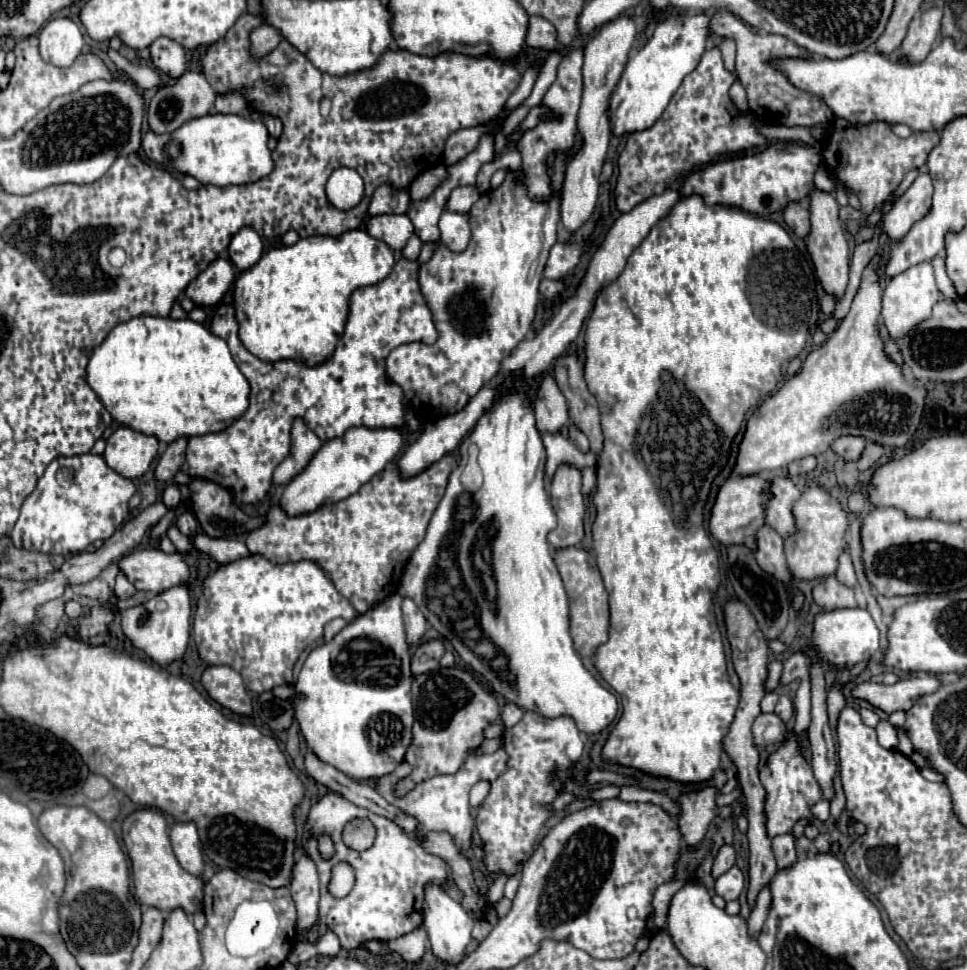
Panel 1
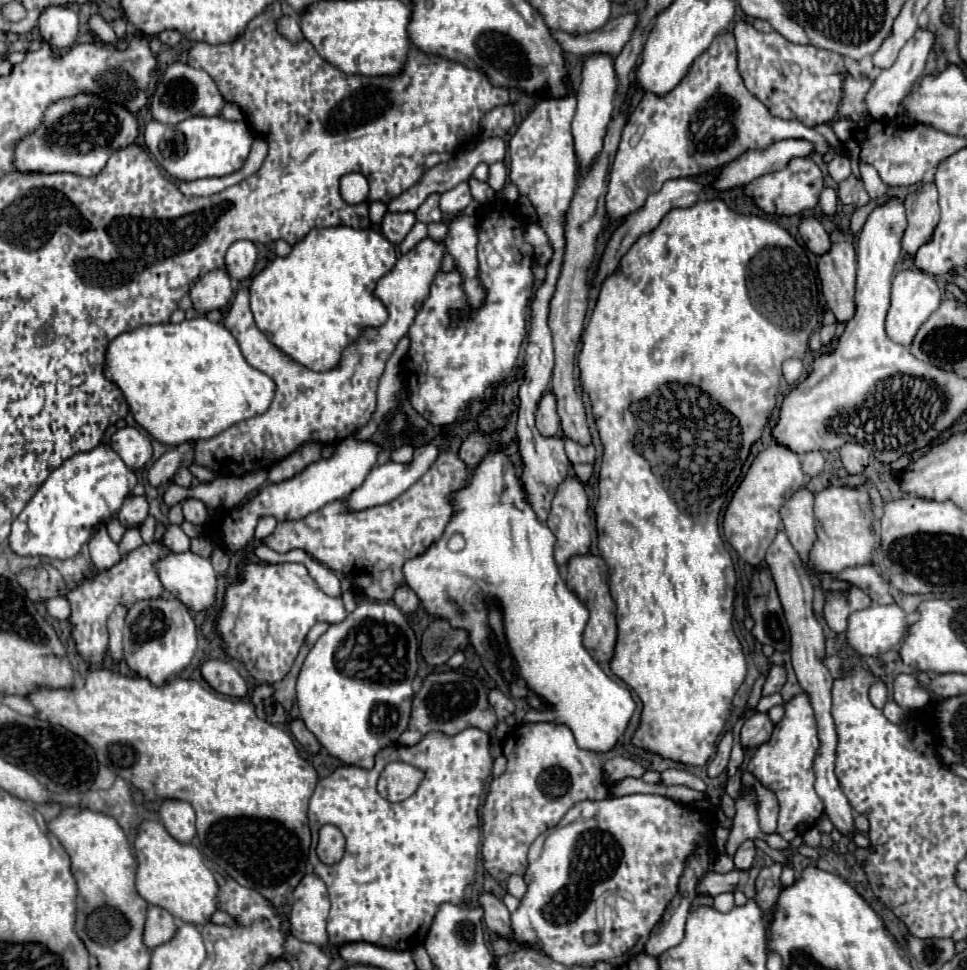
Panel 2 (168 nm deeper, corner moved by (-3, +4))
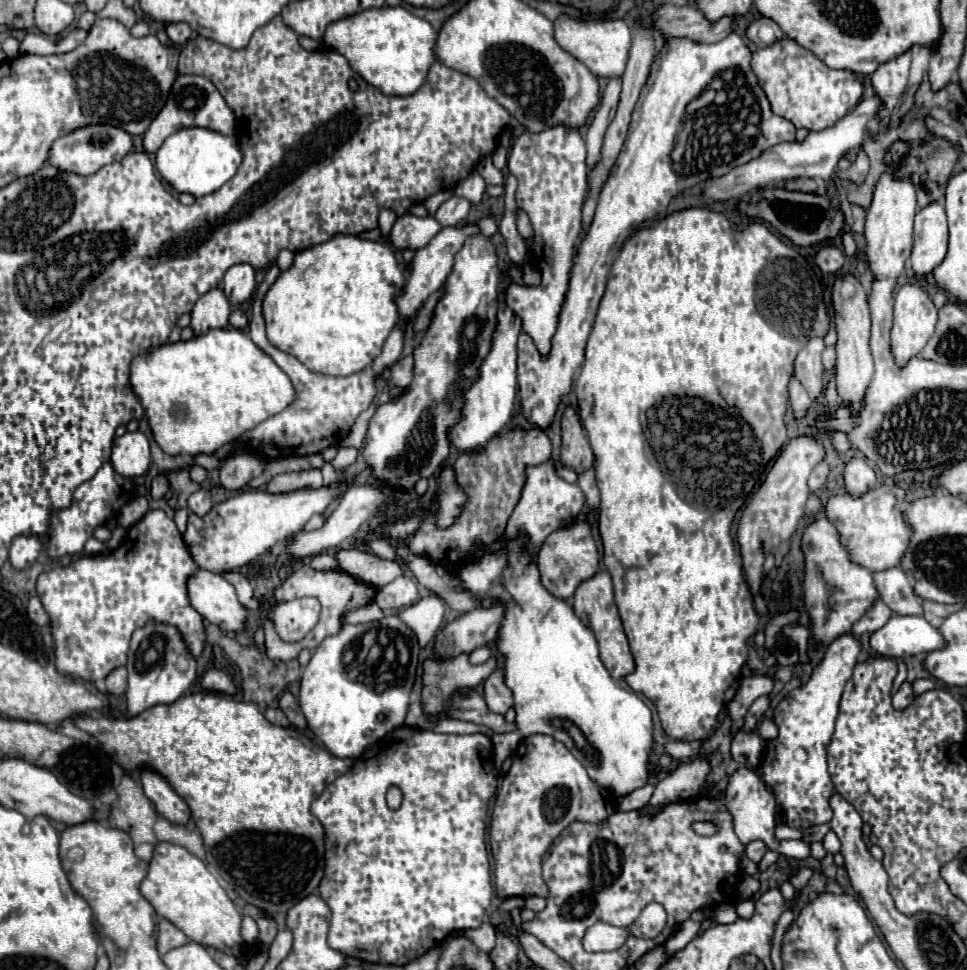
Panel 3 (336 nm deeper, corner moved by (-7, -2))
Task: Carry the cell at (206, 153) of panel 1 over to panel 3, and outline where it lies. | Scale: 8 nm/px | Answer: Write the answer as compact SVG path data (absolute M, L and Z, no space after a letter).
M184 128L168 136L156 152L156 170L176 190L188 192L194 198L216 192L226 184L242 164L242 154L234 136L224 136L208 128Z

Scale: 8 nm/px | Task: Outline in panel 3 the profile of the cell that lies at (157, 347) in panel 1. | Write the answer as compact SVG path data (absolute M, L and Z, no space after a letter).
M236 328L210 330L208 334L194 336L188 342L152 348L134 360L130 370L130 384L146 410L154 440L166 454L172 456L214 454L224 444L234 442L238 436L282 412L296 400L296 390L288 374L280 370L280 366L276 366L276 362L272 362L272 358L260 350L244 330Z

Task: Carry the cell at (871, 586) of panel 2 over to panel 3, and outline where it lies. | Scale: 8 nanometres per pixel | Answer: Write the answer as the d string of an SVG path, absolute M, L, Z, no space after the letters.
M890 568L874 574L878 592L882 596L882 602L890 606L896 614L916 614L920 616L922 610L922 598L916 596L912 590L912 584L902 568Z

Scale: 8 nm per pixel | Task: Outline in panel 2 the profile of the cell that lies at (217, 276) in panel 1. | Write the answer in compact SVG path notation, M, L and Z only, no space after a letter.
M212 270L206 272L204 276L200 276L200 280L196 280L196 284L190 288L190 298L194 302L194 308L204 314L208 310L218 310L224 308L230 298L232 298L234 290L230 284L230 276L226 270Z

